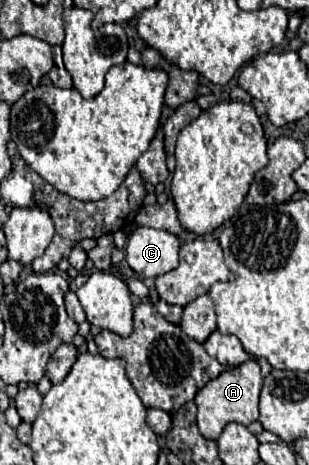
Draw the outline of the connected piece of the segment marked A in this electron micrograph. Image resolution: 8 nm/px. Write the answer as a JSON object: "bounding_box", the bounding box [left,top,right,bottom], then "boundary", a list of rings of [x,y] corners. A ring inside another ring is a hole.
{"bounding_box":[194,360,262,440],"boundary":[[[254,360],[240,364],[230,372],[222,372],[218,378],[210,380],[194,398],[198,406],[198,428],[204,438],[218,440],[224,426],[230,422],[238,422],[248,426],[250,422],[258,420],[258,394],[262,388],[260,366]]]}

